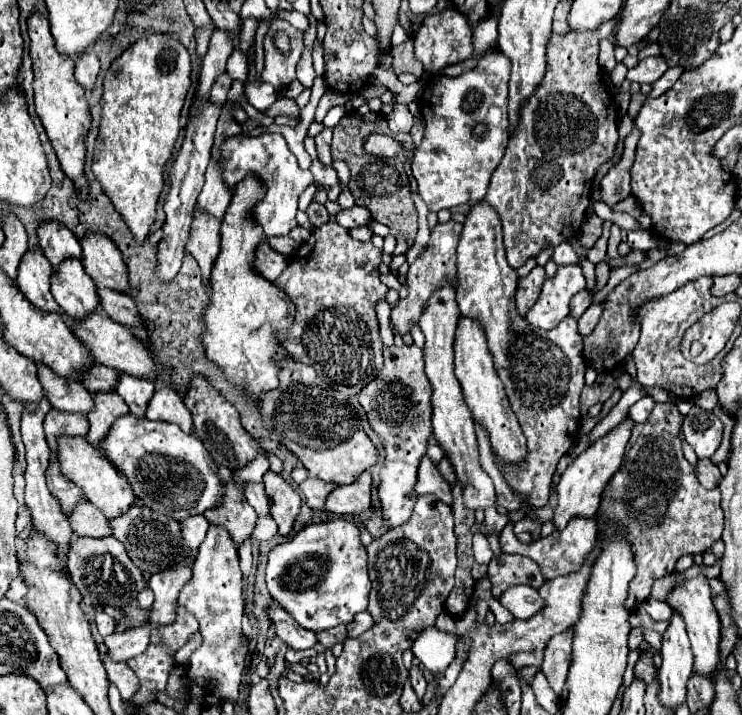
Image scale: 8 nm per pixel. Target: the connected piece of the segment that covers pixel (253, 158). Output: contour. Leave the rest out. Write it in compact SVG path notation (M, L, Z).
M263 133L259 137L235 135L231 141L223 143L223 179L233 189L247 173L255 173L269 187L265 199L253 209L257 223L263 227L267 237L287 235L297 225L297 201L299 195L314 182L311 171L303 171L297 165L297 157L291 153L285 137L281 133Z

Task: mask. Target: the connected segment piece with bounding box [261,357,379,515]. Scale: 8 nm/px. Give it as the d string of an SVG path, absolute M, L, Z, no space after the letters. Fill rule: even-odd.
M289 357L283 363L285 369L283 373L279 373L279 389L263 397L263 421L269 421L269 427L279 437L281 445L285 445L301 459L311 477L341 485L335 487L335 491L327 497L327 511L335 515L357 515L361 511L367 511L371 507L373 485L371 473L367 469L379 463L379 451L367 437L355 407L347 401L341 403L341 393L337 389L323 387L323 381L317 377L315 369L291 361Z

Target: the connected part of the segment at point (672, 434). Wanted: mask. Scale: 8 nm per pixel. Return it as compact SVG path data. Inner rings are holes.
M673 401L657 403L655 409L651 411L649 419L645 423L633 427L631 439L625 449L623 465L613 475L613 479L609 481L609 485L603 491L603 499L601 499L601 507L599 507L597 515L605 523L617 521L617 525L621 525L623 537L631 543L633 555L635 555L637 573L629 583L629 595L625 601L627 609L639 607L651 595L653 581L661 579L665 575L671 575L679 557L689 555L689 553L703 553L717 539L721 539L721 533L723 533L721 493L719 493L719 489L713 489L713 491L703 489L703 485L699 485L699 481L697 481L693 467L685 459L683 437L681 437L683 421L685 421L685 417L679 413L679 409Z

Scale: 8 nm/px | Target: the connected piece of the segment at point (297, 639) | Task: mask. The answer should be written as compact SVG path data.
M281 605L269 607L267 615L275 623L277 637L285 641L291 649L311 649L317 645L317 633L307 631L299 623L295 623L295 619Z

